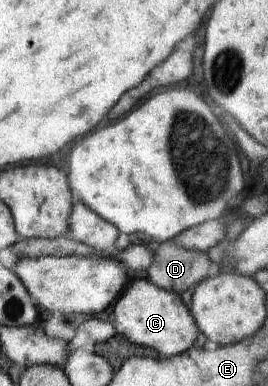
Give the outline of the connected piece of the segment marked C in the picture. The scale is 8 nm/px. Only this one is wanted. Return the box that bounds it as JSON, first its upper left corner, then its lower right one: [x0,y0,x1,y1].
[113,276,199,358]

